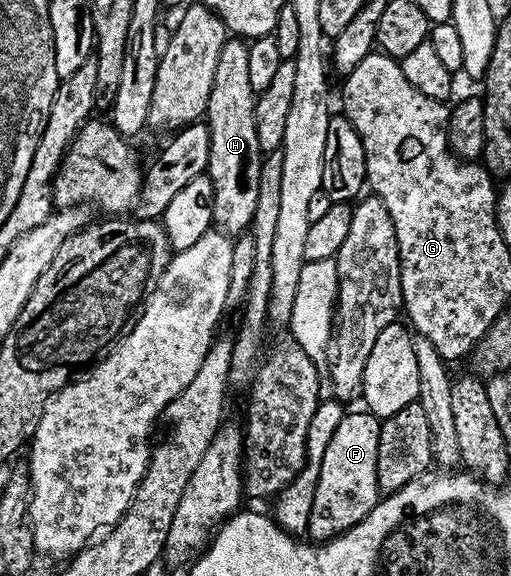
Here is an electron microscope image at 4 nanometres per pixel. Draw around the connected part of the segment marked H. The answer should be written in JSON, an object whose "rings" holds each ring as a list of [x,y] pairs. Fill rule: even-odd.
{"rings":[[[230,38],[218,54],[218,70],[214,70],[214,86],[210,86],[210,102],[206,123],[210,130],[210,158],[206,175],[214,186],[212,222],[229,238],[247,233],[252,227],[258,199],[258,180],[262,153],[256,130],[256,96],[250,86],[250,54],[248,44]]]}

